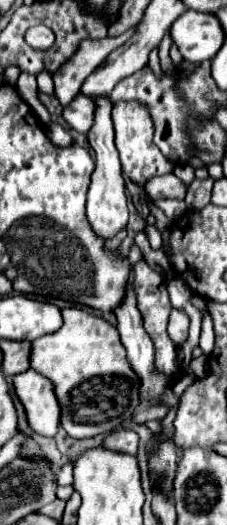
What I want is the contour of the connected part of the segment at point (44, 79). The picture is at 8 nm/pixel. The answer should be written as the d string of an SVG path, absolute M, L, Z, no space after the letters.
M43 69L43 71L37 75L37 83L39 83L39 91L53 95L53 81L51 81L51 73L49 73L47 69Z

